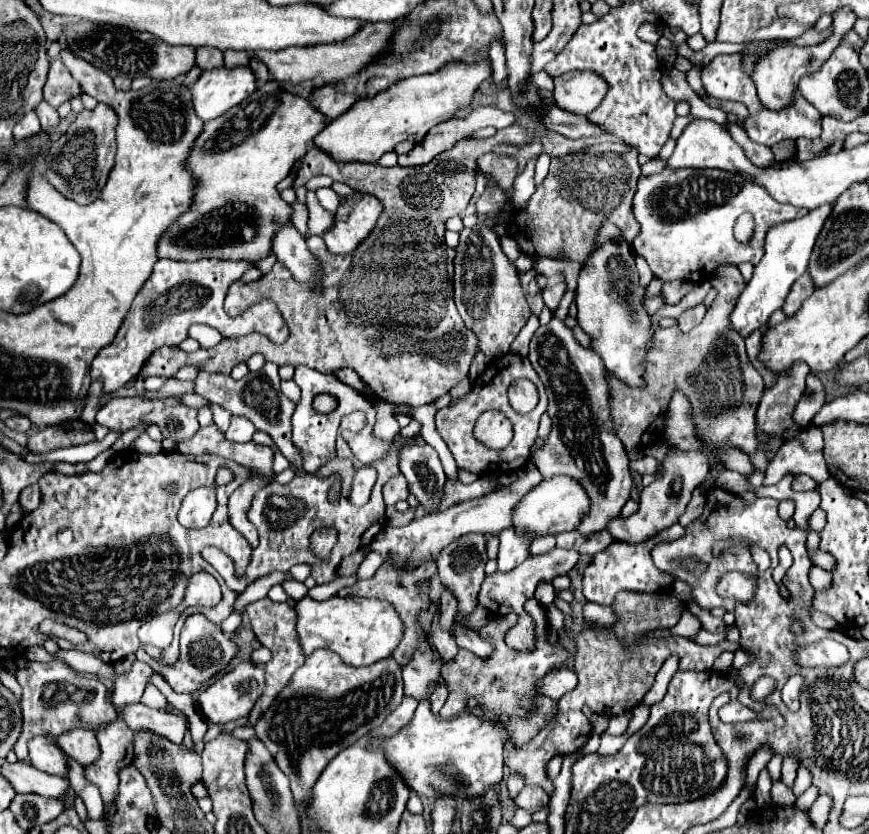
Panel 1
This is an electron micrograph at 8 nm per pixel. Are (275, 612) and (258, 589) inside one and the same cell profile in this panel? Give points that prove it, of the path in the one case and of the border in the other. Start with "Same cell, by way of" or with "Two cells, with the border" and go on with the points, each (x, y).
Two cells, with the border (243, 613), (245, 606), (248, 606), (250, 603), (256, 602), (257, 600), (267, 597)

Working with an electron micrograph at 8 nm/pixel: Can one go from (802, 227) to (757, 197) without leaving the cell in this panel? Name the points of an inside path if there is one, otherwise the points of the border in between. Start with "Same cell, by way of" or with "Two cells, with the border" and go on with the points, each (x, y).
Two cells, with the border (754, 265), (761, 261), (768, 229), (778, 223), (802, 218), (808, 214), (808, 211)

